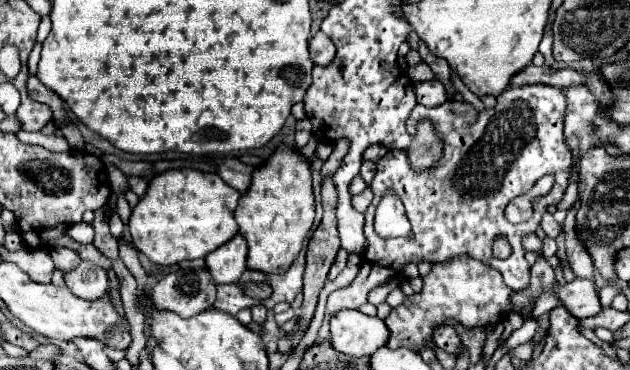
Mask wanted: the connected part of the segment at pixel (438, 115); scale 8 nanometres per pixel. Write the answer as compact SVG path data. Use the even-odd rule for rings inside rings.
M545 84L509 88L497 98L495 108L483 112L477 112L467 102L453 100L447 100L445 104L435 108L417 104L406 121L406 129L412 136L417 132L419 118L433 120L435 130L445 140L445 154L435 168L421 174L417 174L407 164L405 152L389 150L377 162L377 172L369 184L373 201L365 212L365 236L369 240L369 248L361 258L361 270L357 278L349 286L329 294L325 320L311 346L321 344L329 338L331 316L345 308L357 310L361 304L367 302L367 294L375 286L381 286L389 278L397 276L401 272L401 266L407 262L433 262L447 260L459 254L469 254L497 268L509 288L523 290L529 284L529 264L525 262L525 250L521 246L523 232L535 232L547 208L563 200L565 188L569 186L571 178L573 158L563 136L563 92ZM547 174L555 176L555 186L543 200L535 204L533 218L521 224L511 224L503 214L505 206L515 196L527 194L533 184ZM387 190L395 190L405 204L405 214L413 226L413 238L381 238L379 234L375 234L373 218L379 200ZM499 236L507 238L513 248L511 256L505 260L493 256L493 242Z

